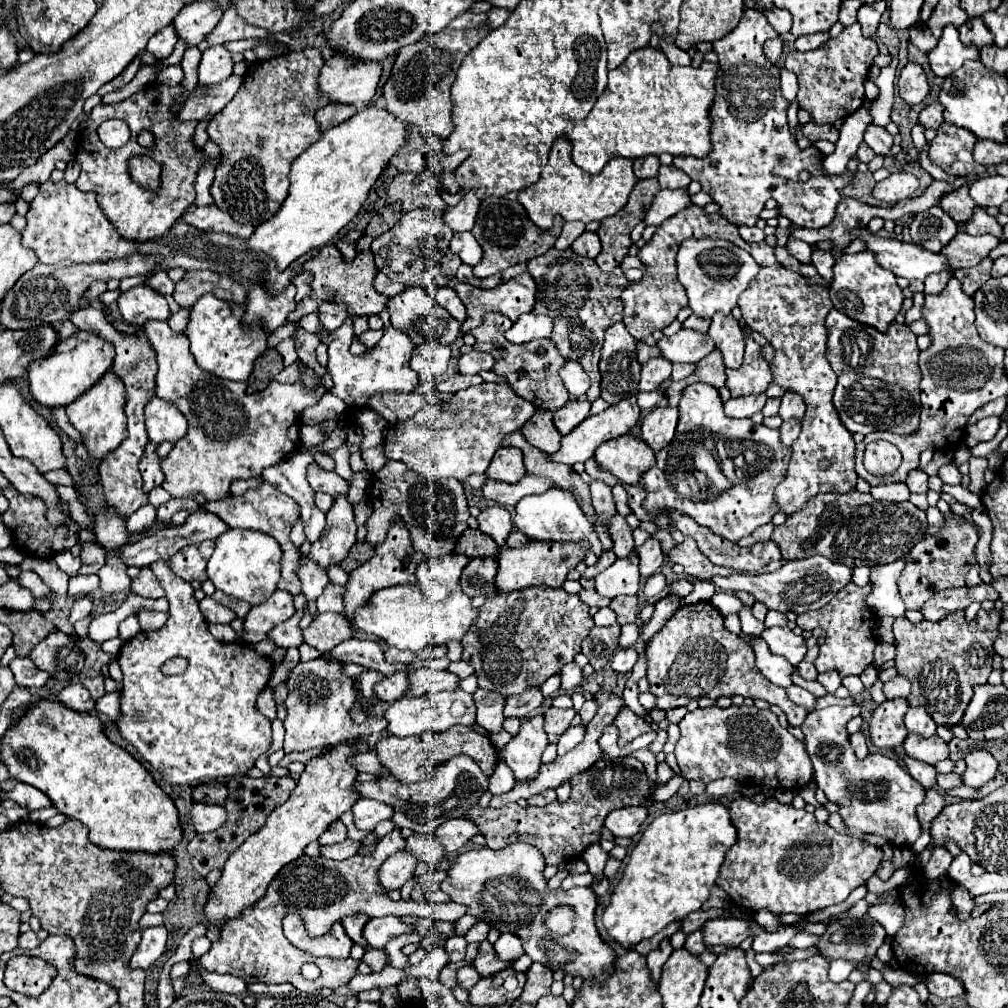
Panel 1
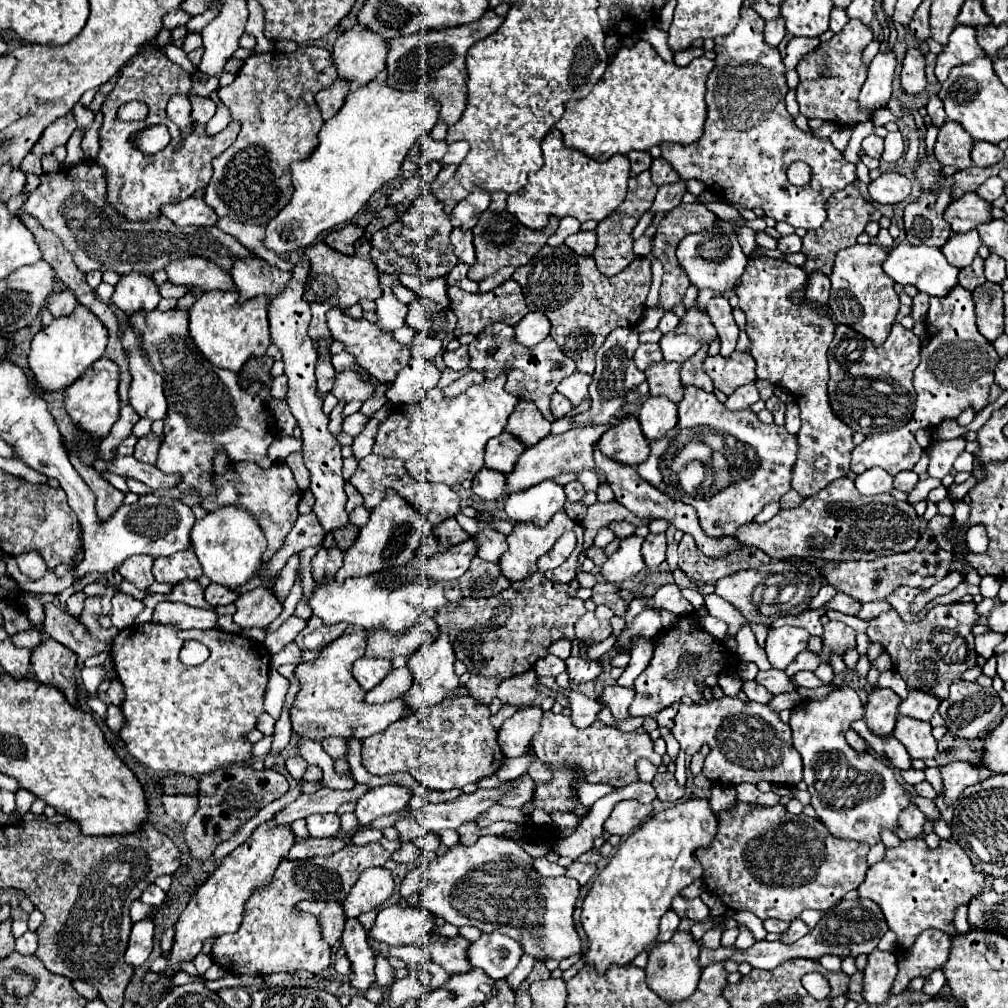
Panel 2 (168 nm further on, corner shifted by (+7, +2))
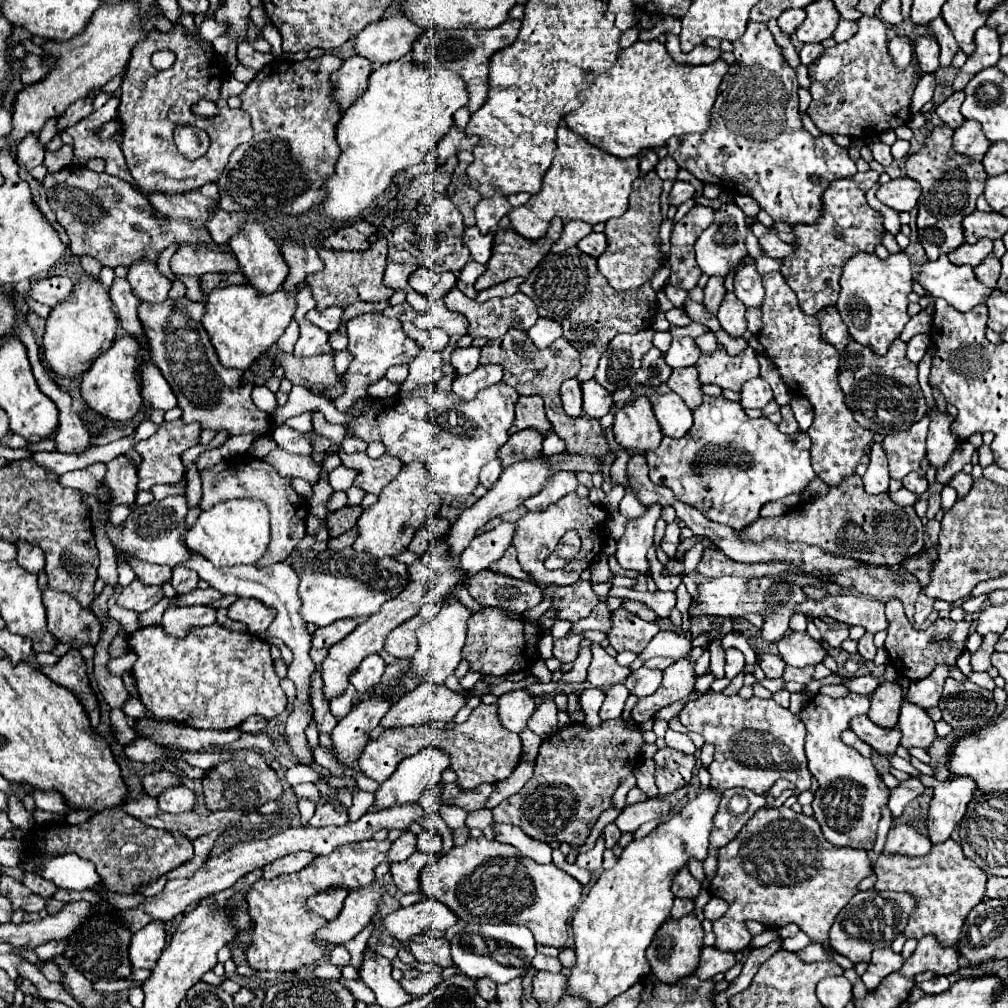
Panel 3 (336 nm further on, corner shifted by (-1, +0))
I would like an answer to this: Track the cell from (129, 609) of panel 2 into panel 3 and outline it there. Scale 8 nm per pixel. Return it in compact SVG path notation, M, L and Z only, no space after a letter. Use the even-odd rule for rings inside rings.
M134 578L126 588L122 588L116 604L120 608L146 612L152 606L156 606L162 598L164 598L162 586L144 586L138 578Z

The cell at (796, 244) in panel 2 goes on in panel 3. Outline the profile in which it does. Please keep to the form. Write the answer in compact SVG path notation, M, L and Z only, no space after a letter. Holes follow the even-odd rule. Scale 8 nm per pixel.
M768 232L768 234L760 236L758 242L760 242L760 250L766 256L770 256L770 258L784 258L784 256L788 256L788 254L794 252L794 246L782 242L774 232Z

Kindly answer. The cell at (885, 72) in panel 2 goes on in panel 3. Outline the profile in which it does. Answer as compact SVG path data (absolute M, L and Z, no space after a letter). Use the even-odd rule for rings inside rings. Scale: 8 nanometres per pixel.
M896 36L896 38L892 38L890 42L888 42L888 50L890 50L890 54L892 54L892 58L894 58L894 64L898 66L898 68L906 68L908 66L908 62L912 60L912 46L910 46L910 42L908 42L908 38L906 36Z

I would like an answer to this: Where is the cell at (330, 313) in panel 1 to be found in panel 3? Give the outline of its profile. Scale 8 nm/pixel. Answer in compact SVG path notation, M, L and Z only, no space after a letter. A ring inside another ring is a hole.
M368 312L350 318L346 322L346 332L348 332L348 352L354 356L354 360L348 372L344 374L346 390L340 398L334 400L334 406L340 412L346 412L358 398L364 398L368 386L382 380L390 366L410 364L420 354L420 346L404 334L400 320L386 318L382 312Z

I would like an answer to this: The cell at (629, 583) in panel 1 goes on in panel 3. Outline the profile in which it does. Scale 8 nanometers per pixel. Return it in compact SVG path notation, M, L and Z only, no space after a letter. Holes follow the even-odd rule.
M650 504L640 518L628 520L626 532L616 546L616 558L622 568L638 570L642 574L648 572L646 552L650 546L654 546L654 524L658 522L660 512L660 504Z

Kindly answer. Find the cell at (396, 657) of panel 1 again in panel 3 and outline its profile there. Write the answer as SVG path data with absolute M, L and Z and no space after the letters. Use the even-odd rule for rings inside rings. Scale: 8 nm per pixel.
M414 616L414 618L410 618L408 622L404 622L402 626L394 628L394 630L388 634L386 642L384 642L384 650L386 650L388 654L396 656L396 658L410 658L410 656L414 656L414 652L418 650L418 640L416 640L414 632L416 632L416 628L420 628L424 622L426 622L424 618Z

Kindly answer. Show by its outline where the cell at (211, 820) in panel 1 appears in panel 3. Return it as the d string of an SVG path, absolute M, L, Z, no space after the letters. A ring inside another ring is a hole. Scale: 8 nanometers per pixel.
M172 786L168 790L164 790L164 794L160 794L158 798L158 806L160 810L164 812L186 812L186 810L192 810L196 800L194 800L194 792L186 786Z

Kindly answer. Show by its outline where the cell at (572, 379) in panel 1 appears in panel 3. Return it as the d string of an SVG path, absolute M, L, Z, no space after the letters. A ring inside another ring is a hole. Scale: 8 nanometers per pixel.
M596 380L582 382L582 392L584 392L584 414L592 418L602 418L610 412L612 406L612 394L604 390Z

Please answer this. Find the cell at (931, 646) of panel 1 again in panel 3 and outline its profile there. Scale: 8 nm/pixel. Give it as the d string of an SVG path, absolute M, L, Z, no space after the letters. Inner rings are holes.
M890 600L886 604L886 618L888 618L888 638L884 642L884 648L888 652L890 664L896 668L896 672L908 680L920 680L926 678L936 664L948 664L954 666L956 664L956 656L964 650L966 638L968 638L968 628L970 622L962 620L962 622L952 622L950 618L946 620L936 620L930 628L926 630L914 630L904 614L902 602L900 600Z

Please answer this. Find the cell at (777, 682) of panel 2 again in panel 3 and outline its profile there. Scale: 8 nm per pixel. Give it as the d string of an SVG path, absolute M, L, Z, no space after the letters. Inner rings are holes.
M760 652L758 654L758 664L766 672L768 678L780 678L784 672L784 660L778 654L770 652Z

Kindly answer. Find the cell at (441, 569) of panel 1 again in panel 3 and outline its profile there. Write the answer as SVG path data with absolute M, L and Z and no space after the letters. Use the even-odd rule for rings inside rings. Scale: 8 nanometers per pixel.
M502 522L494 530L478 534L462 552L460 564L464 572L472 576L490 568L490 564L500 560L506 548L512 544L514 532L516 532L516 522Z

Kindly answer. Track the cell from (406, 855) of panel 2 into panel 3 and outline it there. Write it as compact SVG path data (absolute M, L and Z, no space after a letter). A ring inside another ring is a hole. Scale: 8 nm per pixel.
M416 852L412 854L408 860L392 864L390 866L390 874L394 880L394 886L402 892L402 894L410 894L410 892L420 892L420 870L430 862L432 858L424 852Z

